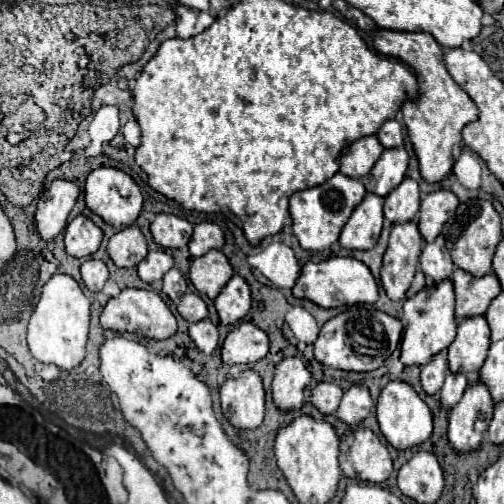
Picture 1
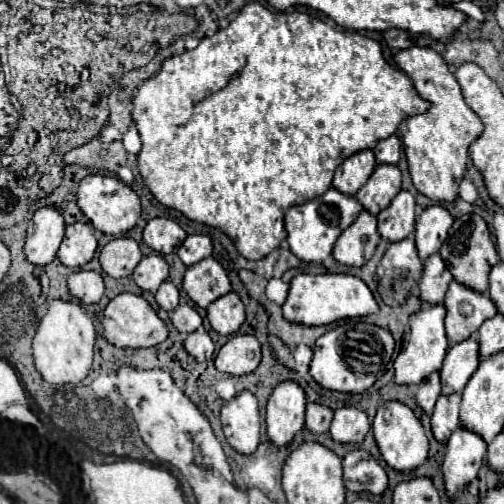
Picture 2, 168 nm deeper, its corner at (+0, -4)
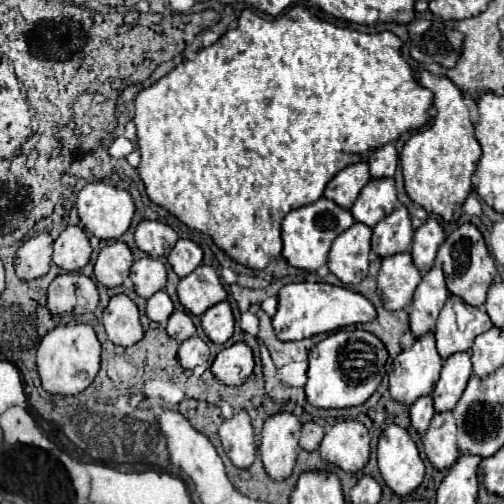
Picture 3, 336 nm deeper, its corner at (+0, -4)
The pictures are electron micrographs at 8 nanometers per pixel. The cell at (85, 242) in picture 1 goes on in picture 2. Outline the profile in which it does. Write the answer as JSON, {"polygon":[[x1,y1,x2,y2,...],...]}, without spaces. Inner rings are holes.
{"polygon":[[76,222,66,228,64,240,58,250,58,260,68,268,82,268,88,264,98,248,92,228,86,222]]}

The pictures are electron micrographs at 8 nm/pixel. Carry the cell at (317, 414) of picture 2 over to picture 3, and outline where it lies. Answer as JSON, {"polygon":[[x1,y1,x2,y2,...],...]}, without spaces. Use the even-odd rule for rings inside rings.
{"polygon":[[306,422,300,432,300,448,312,452,320,446,322,438,324,438,324,426,320,426,318,422]]}

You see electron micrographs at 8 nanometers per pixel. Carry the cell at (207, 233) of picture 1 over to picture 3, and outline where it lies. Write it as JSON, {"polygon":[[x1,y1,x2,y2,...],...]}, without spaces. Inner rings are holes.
{"polygon":[[178,240,176,246,172,248,170,256,168,256,168,262,172,264,174,272,184,278,188,276,200,262,202,262,202,248,192,242,192,240]]}

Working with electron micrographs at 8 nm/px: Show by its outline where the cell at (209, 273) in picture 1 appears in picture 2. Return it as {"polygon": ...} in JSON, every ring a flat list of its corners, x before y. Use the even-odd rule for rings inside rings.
{"polygon":[[204,258,188,268,182,288,200,308,206,308,208,304,232,290,224,268,214,258]]}

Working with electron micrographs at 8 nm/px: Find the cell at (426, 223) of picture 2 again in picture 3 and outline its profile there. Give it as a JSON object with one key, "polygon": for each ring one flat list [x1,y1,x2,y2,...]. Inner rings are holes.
{"polygon":[[428,218,420,228,416,228,414,240,412,240,412,258,416,268,422,274,426,274,432,268,436,250,444,242,444,238,446,238,446,232,436,218]]}

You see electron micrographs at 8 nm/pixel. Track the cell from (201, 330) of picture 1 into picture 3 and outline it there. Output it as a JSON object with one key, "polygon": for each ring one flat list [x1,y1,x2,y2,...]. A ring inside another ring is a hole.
{"polygon":[[192,336,180,344,178,358,180,358,180,364,184,368,190,368,190,370,200,366,200,364,206,364,210,358,208,344,204,340,200,340,198,336]]}

